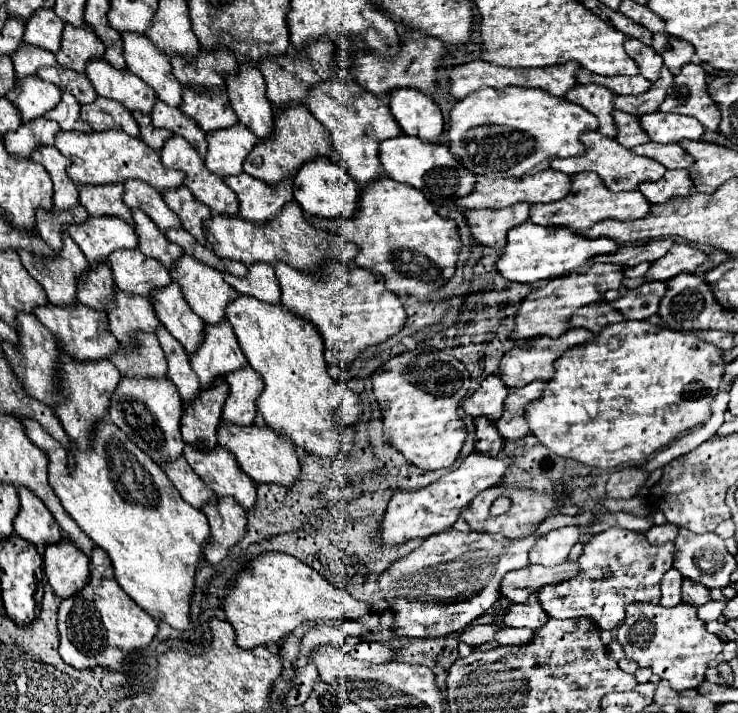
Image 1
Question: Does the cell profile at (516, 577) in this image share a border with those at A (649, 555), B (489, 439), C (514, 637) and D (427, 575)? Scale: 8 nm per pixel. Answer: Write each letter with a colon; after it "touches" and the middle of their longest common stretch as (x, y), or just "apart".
A: touches (563, 581)
B: apart
C: apart
D: touches (505, 574)

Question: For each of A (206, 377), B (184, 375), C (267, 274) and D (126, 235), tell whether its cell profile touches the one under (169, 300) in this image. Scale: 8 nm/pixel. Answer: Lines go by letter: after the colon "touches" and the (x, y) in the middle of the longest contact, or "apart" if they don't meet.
A: touches (201, 340)
B: touches (176, 339)
C: apart
D: apart

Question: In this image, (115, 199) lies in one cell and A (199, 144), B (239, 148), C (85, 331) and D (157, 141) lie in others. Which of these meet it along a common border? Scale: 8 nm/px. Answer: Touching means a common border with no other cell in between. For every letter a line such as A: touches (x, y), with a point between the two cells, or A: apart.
A: apart
B: apart
C: apart
D: apart

